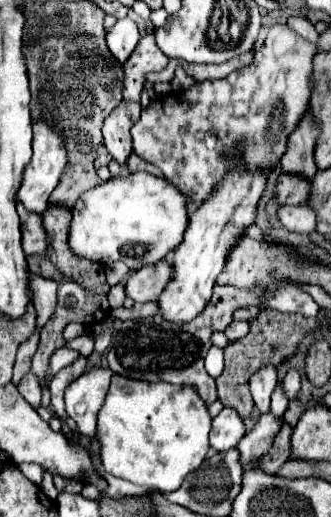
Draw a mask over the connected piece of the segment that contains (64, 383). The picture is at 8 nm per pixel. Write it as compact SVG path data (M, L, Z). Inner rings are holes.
M80 356L74 364L62 368L58 374L54 374L54 378L52 378L52 382L50 382L52 408L54 408L56 416L62 418L62 420L68 418L68 414L66 414L66 410L64 410L64 390L68 388L70 382L74 382L74 380L86 370L86 362L88 362L88 360L86 360L84 356Z

